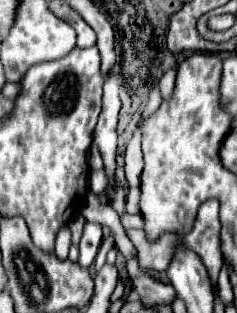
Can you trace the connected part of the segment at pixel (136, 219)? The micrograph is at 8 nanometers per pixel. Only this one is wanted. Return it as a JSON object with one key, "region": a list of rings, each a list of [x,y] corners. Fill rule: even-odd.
{"region":[[[126,213],[120,218],[120,220],[125,229],[129,228],[143,229],[144,227],[144,218],[142,217],[141,214],[130,215]]]}

